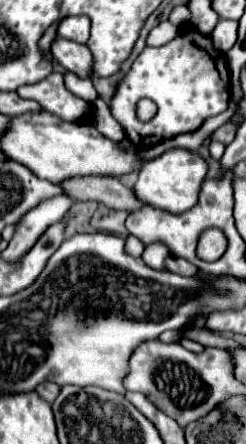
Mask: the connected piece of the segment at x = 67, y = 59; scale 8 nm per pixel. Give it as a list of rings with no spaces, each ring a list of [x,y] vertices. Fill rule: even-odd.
[[[54,38],[52,40],[52,56],[58,64],[62,64],[66,70],[78,74],[80,78],[88,78],[92,72],[92,54],[88,46],[76,44],[66,38]]]

